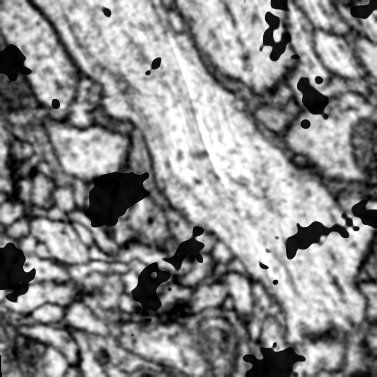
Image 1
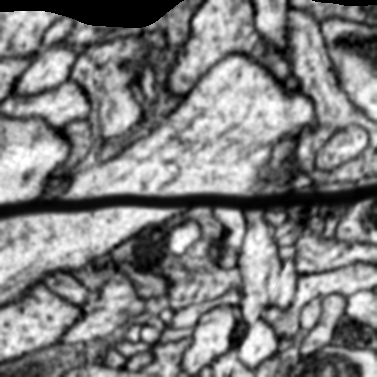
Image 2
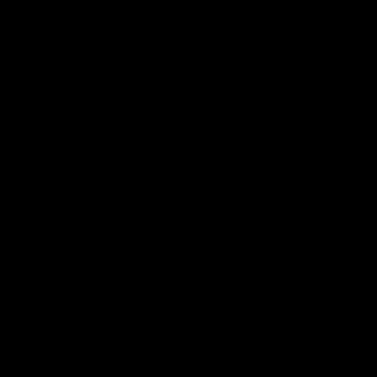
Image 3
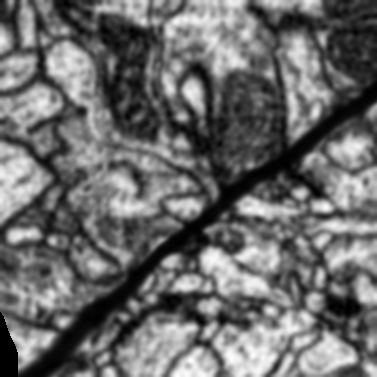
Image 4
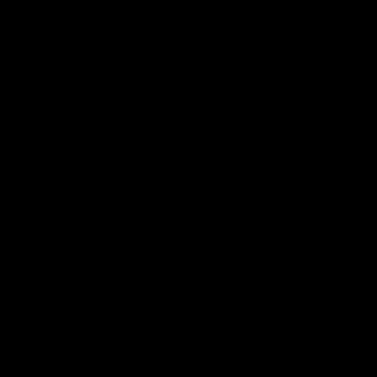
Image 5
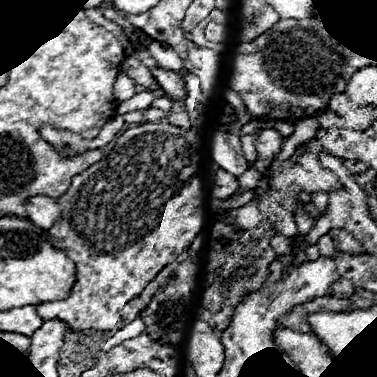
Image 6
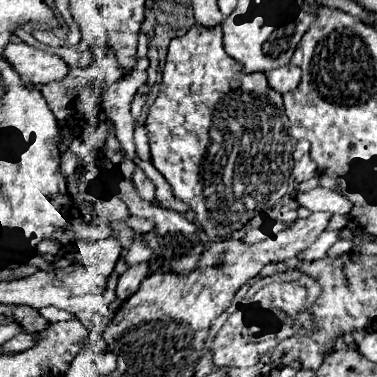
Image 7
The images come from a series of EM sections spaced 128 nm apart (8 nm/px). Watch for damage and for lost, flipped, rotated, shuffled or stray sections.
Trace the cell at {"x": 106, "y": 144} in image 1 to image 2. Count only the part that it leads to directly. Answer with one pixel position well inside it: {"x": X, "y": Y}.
{"x": 115, "y": 304}

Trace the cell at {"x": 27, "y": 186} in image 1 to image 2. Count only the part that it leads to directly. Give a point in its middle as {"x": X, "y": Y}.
{"x": 127, "y": 349}

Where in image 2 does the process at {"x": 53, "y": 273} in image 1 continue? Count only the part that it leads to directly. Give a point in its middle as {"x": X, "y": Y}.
{"x": 252, "y": 342}

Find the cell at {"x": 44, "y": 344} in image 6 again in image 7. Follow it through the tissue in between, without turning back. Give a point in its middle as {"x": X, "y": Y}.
{"x": 207, "y": 13}

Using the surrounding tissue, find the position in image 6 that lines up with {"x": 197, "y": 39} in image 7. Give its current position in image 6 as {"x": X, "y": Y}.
{"x": 95, "y": 306}

